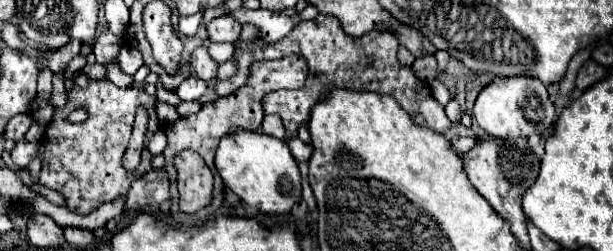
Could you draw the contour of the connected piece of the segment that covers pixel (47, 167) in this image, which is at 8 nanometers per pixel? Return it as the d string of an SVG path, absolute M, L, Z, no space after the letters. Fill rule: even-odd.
M91 81L87 89L75 85L69 91L65 109L53 115L53 121L45 131L45 155L43 155L39 183L59 191L65 197L65 207L79 215L89 215L103 203L123 197L131 187L131 181L151 169L151 153L147 151L147 147L143 147L141 163L133 173L127 173L123 169L121 157L127 149L135 111L139 105L145 107L149 113L149 129L145 133L145 145L159 129L155 101L157 99L147 95L143 89L133 89L133 87L121 89L115 87L111 81ZM75 109L85 109L89 117L81 123L71 123L67 117Z

